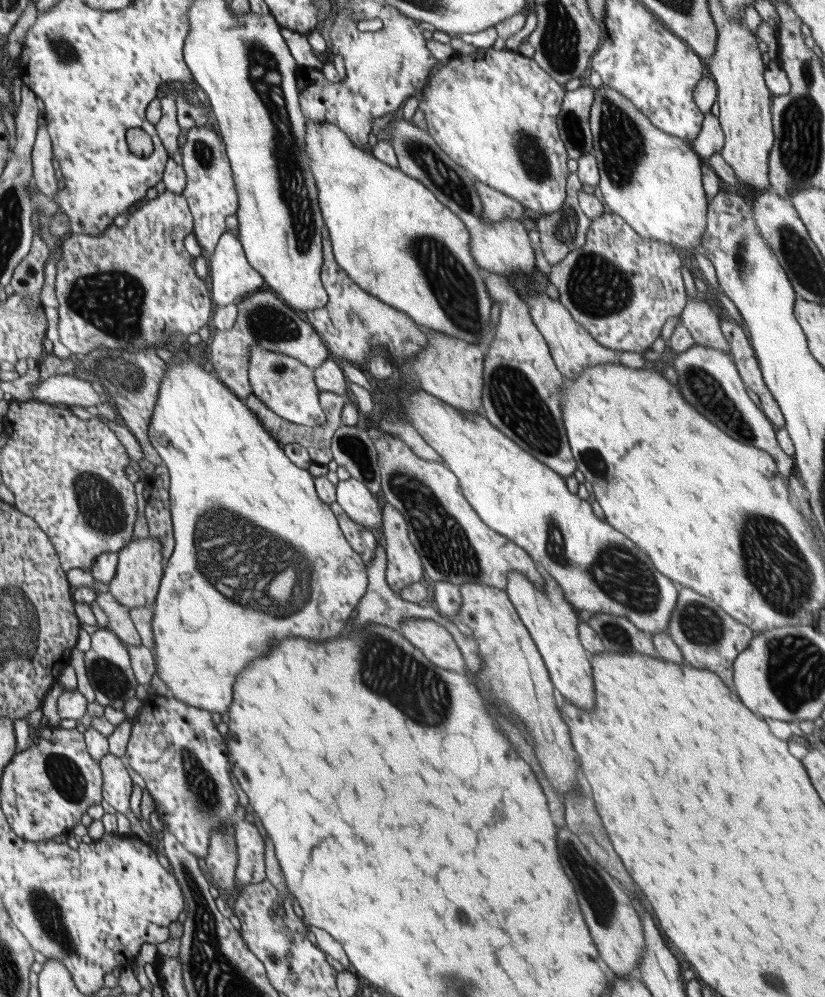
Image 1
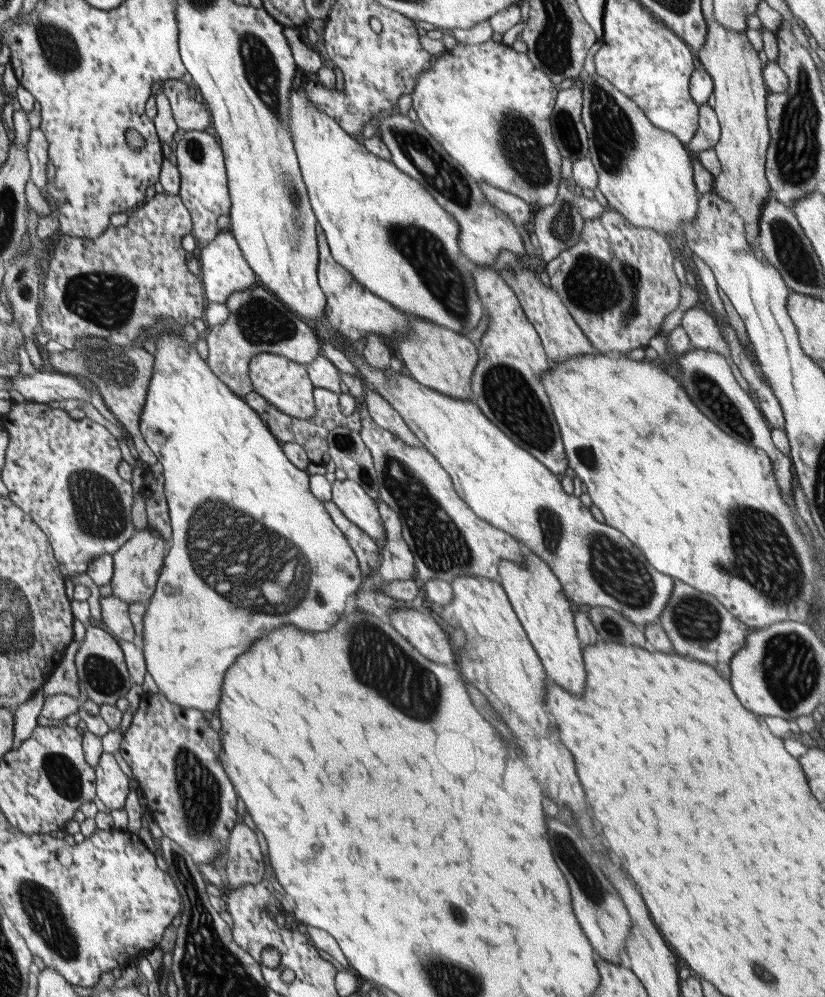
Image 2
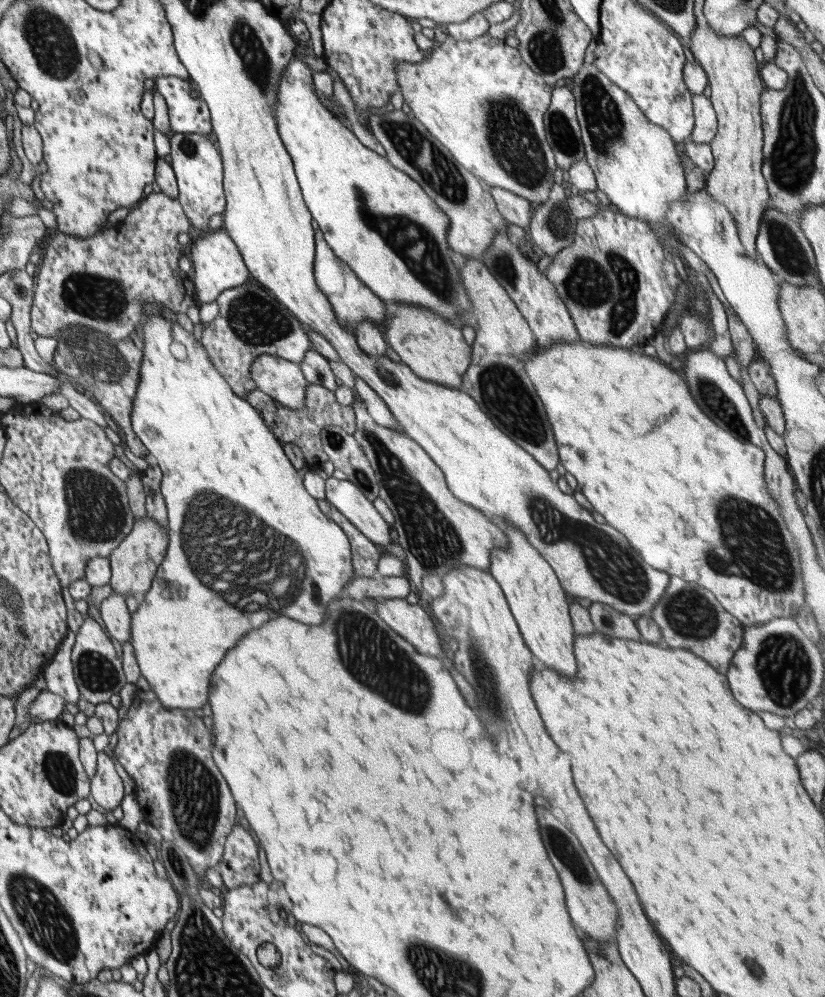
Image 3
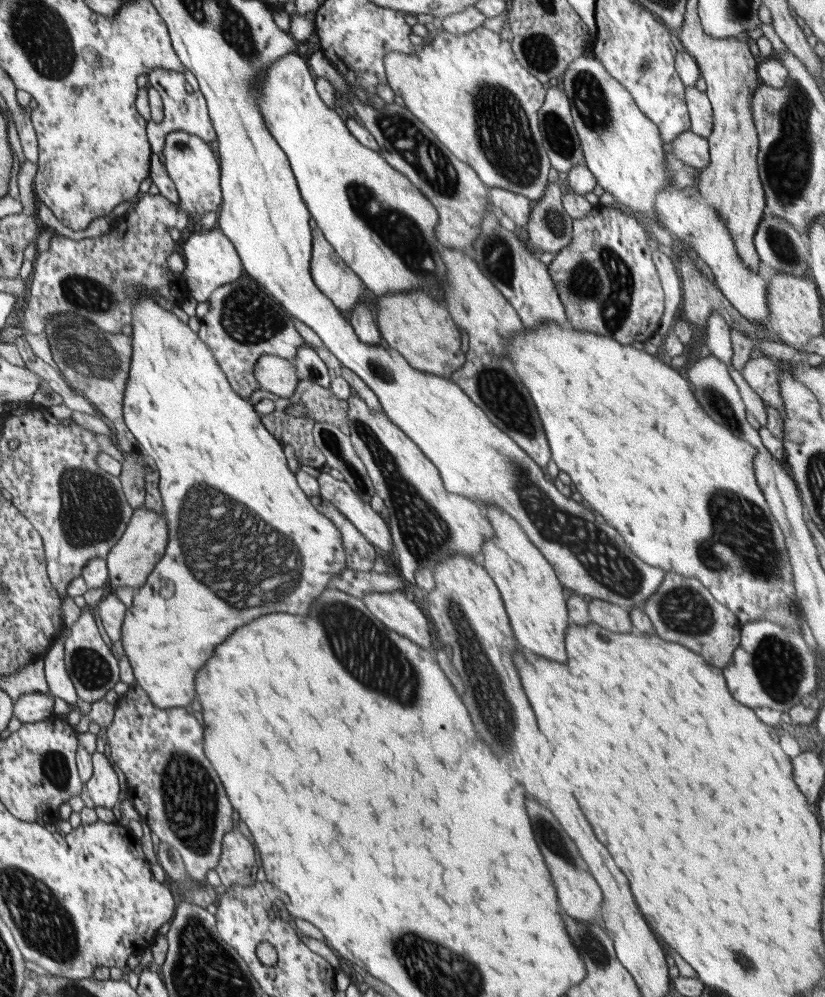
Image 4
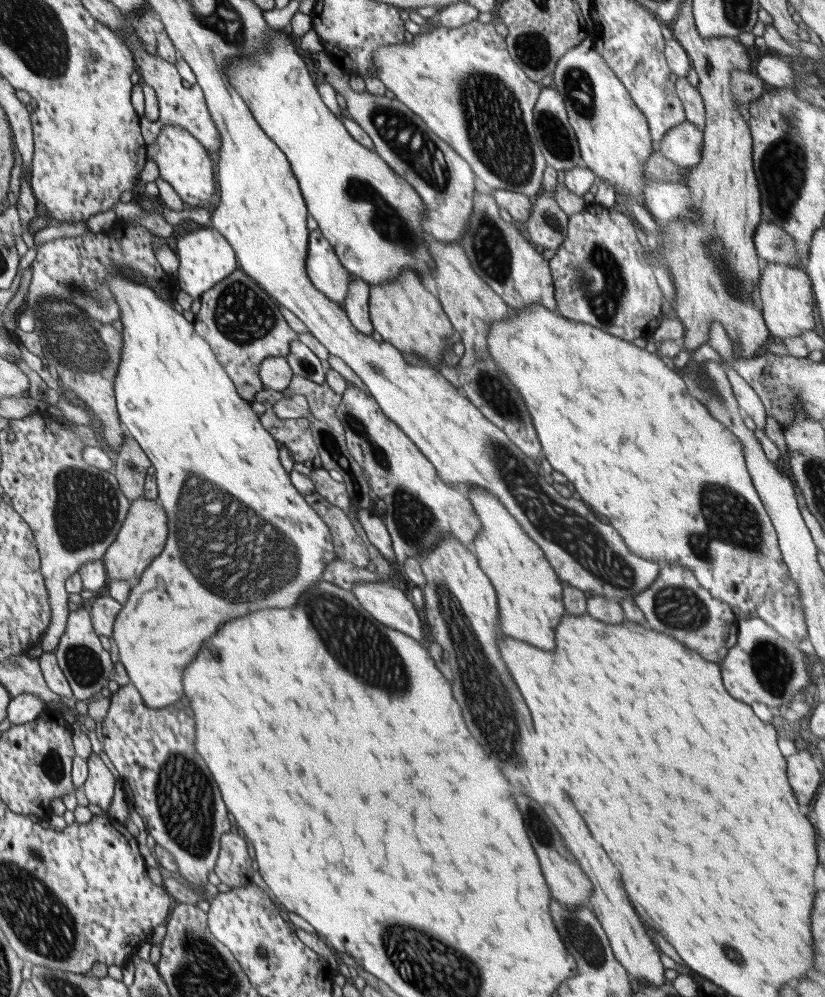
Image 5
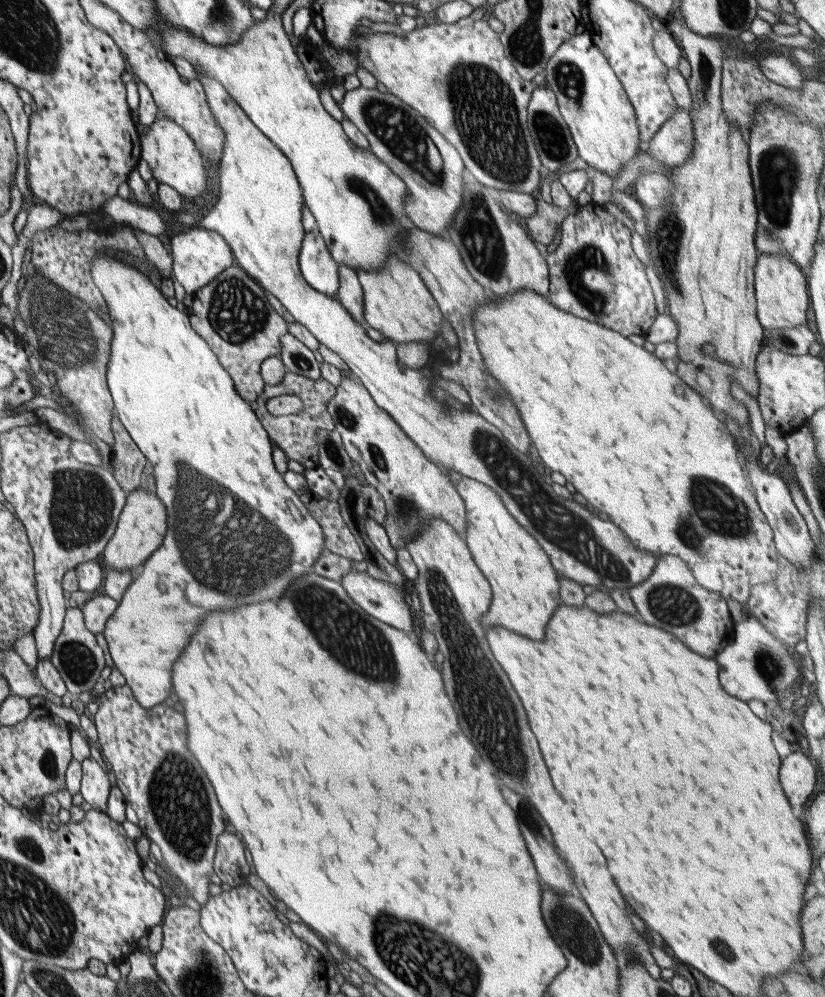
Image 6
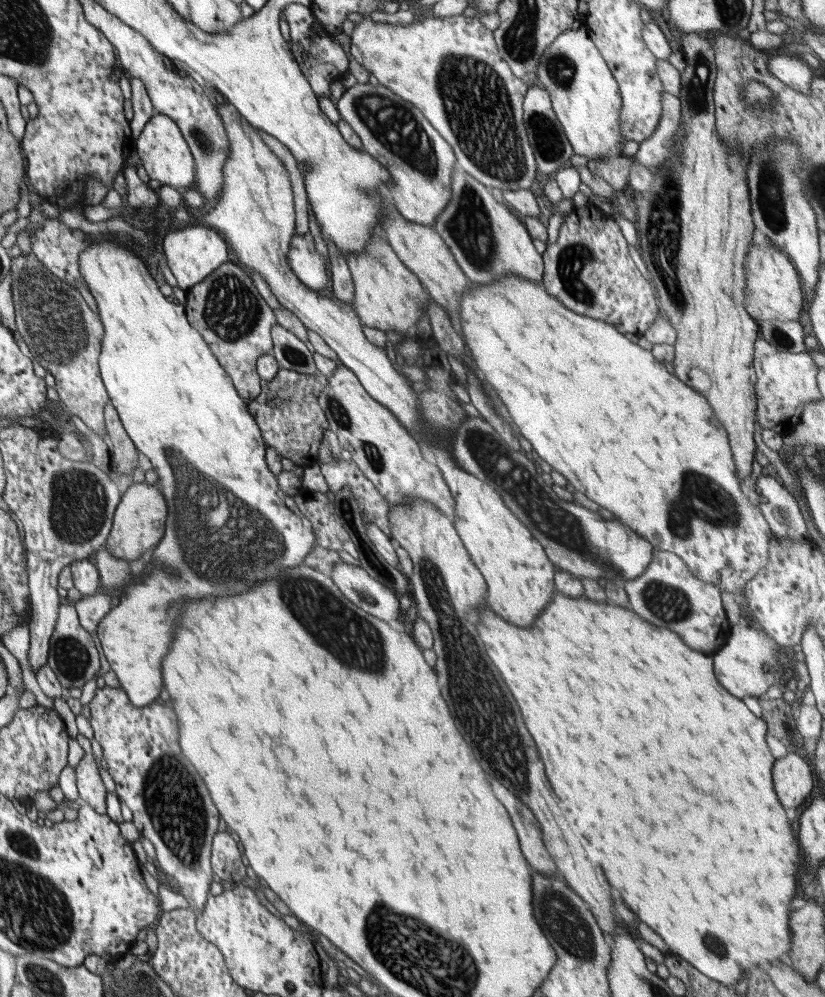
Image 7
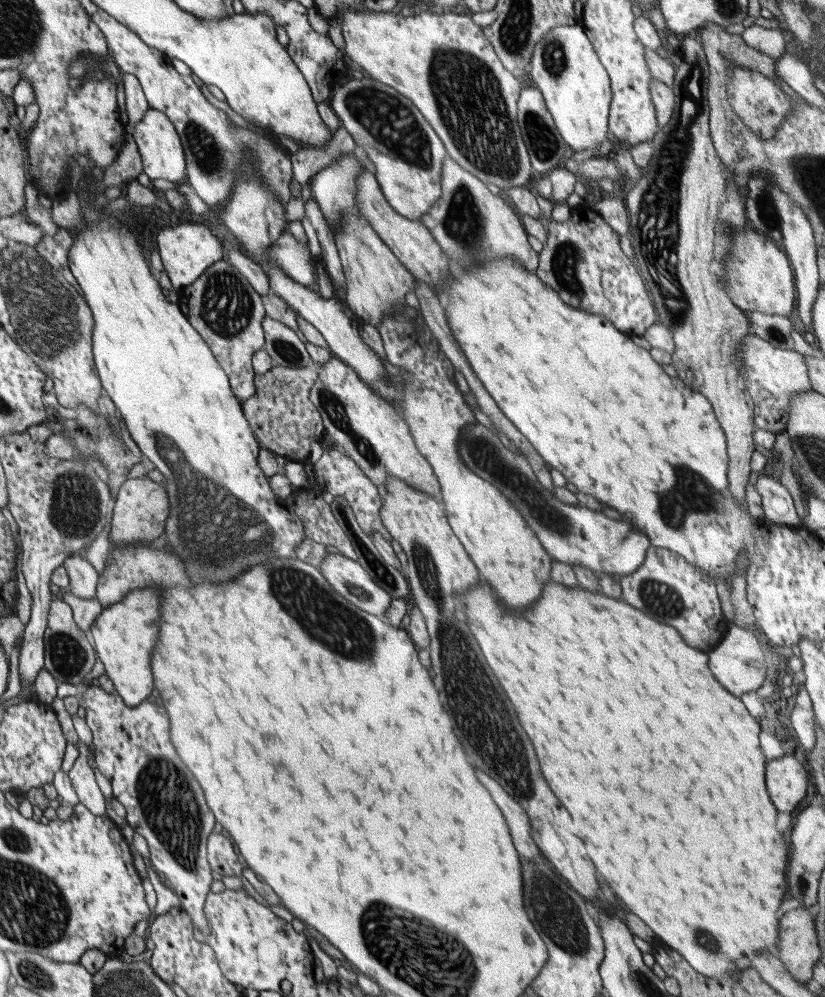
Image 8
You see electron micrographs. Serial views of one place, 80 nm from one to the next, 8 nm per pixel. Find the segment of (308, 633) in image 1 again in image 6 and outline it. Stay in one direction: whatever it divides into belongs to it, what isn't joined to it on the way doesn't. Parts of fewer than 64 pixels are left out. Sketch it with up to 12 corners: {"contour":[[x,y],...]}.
{"contour":[[99,254],[117,419],[162,545],[103,633],[169,703],[208,612],[279,600],[325,534],[189,315]]}

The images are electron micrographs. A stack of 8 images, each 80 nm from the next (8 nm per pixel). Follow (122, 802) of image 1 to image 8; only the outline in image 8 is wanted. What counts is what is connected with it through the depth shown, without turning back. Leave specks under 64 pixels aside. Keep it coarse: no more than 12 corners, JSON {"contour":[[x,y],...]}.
{"contour":[[89,750],[68,770],[79,802],[96,816],[104,815],[106,800],[88,764]]}

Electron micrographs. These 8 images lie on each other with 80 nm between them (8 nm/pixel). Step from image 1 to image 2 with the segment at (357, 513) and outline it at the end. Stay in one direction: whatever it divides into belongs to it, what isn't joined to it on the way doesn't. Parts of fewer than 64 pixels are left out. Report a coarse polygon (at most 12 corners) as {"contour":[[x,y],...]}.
{"contour":[[336,479],[332,499],[370,538],[386,538],[376,502],[358,482]]}

